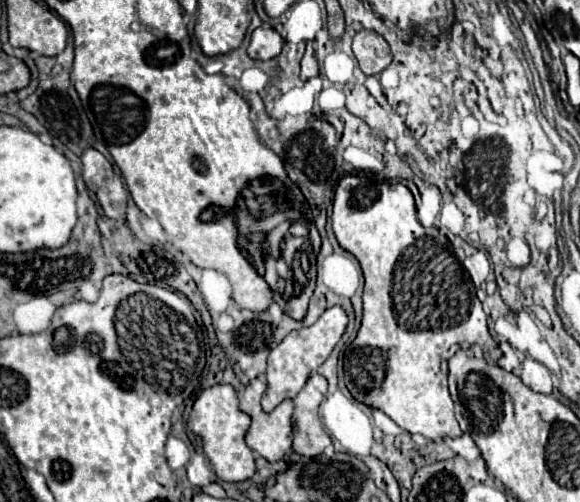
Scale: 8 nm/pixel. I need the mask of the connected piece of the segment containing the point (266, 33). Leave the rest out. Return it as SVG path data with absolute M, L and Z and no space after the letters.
M259 26L251 34L251 44L247 48L247 54L255 60L271 60L279 56L283 48L283 38L279 32L275 32L271 26Z

